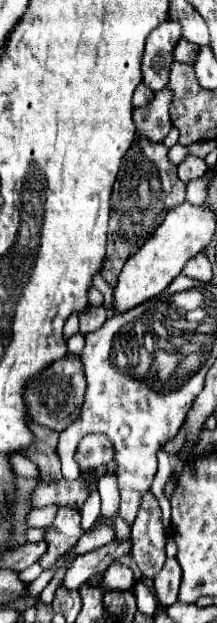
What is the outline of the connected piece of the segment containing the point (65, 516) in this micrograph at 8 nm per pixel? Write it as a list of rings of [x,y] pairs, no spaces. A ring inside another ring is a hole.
[[[59,507],[57,511],[57,517],[55,521],[49,525],[49,531],[45,535],[45,541],[49,543],[49,551],[39,559],[39,565],[47,571],[47,569],[53,569],[57,565],[57,561],[79,541],[79,537],[83,535],[83,529],[79,525],[79,511],[77,509],[71,509],[71,507]]]

